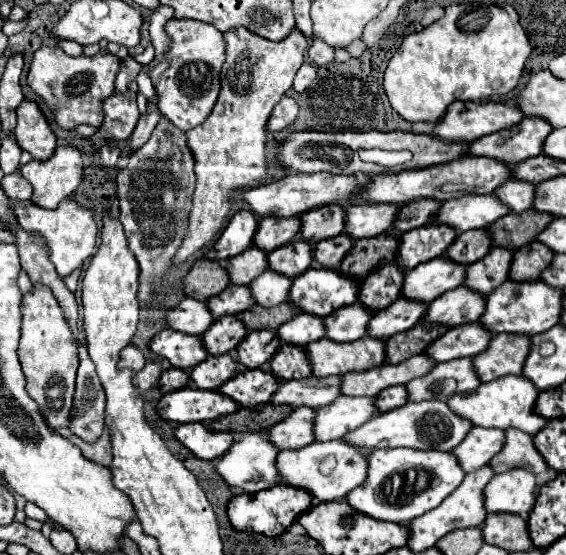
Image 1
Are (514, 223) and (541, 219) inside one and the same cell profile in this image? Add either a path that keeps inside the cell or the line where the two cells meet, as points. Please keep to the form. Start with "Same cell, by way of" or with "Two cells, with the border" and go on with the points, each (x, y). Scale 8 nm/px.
Same cell, by way of (527, 220)

